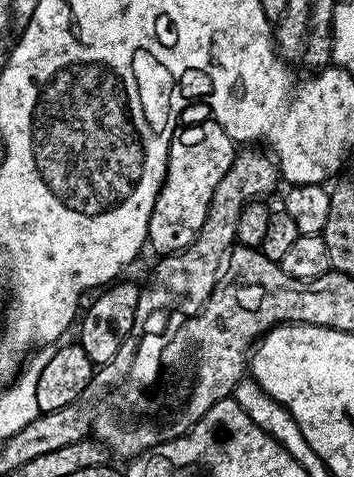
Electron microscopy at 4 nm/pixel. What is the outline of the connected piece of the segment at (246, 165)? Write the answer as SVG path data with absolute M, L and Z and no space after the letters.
M240 149L235 155L233 164L229 164L229 172L225 172L221 184L217 184L213 200L209 200L209 212L205 216L205 224L201 224L201 232L197 232L193 244L178 250L175 254L162 255L158 259L159 263L152 268L147 283L142 283L135 321L144 321L156 309L168 307L187 294L191 295L187 298L190 305L198 305L200 301L207 302L217 284L223 259L227 257L231 247L236 245L237 220L241 219L241 214L248 205L266 199L266 194L273 193L275 185L280 185L280 182L278 165L262 149Z

